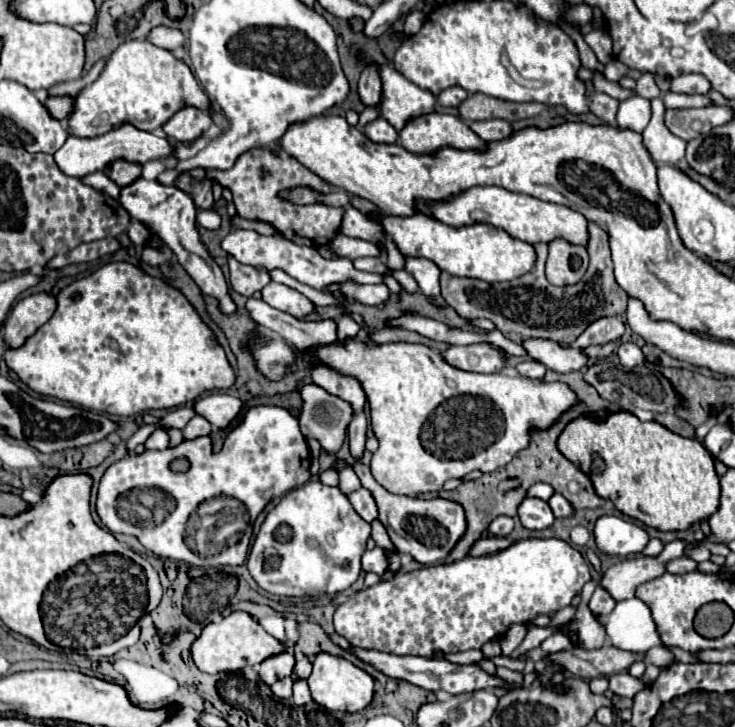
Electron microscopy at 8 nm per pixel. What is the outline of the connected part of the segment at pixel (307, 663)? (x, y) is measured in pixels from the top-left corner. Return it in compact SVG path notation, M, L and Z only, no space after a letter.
M297 654L297 664L295 664L295 668L293 668L293 674L291 674L291 678L293 680L299 680L299 678L309 678L309 674L311 674L311 660L305 656L305 654Z

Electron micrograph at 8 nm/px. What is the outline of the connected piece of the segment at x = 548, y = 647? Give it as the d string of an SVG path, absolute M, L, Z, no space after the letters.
M559 632L559 634L555 634L555 636L549 636L547 640L543 640L541 642L541 650L543 652L557 652L557 650L569 650L569 648L573 648L573 642L569 640L569 636L567 636L567 632Z

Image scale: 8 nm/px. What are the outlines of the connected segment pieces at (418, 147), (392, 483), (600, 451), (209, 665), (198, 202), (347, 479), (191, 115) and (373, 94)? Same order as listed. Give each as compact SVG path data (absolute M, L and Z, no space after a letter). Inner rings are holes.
M437 110L429 112L429 116L417 116L417 120L409 120L405 128L399 132L401 144L415 154L433 152L441 146L453 148L485 148L485 142L457 116L441 114Z
M349 340L345 346L337 342L333 346L319 348L317 350L317 358L323 364L329 364L329 366L337 368L343 374L355 376L361 382L361 386L363 386L363 390L365 390L365 394L369 398L369 404L371 404L371 428L373 428L373 432L375 432L375 436L379 440L379 448L377 448L377 452L373 454L373 460L371 460L371 474L385 490L389 490L393 494L403 494L403 496L419 496L419 494L427 494L427 492L439 492L449 478L463 478L463 476L467 476L473 470L493 472L493 470L505 466L519 450L527 448L529 430L531 428L549 428L559 418L559 414L565 412L575 402L575 394L561 382L553 382L553 384L535 382L535 380L520 376L516 368L513 367L506 367L501 372L495 372L495 374L465 372L465 370L453 368L441 356L441 352L437 352L437 350L433 350L433 348L425 346L425 344L379 344L379 346L367 346L367 344L359 342L359 340Z
M627 410L609 412L605 418L583 414L563 428L557 448L567 460L573 460L573 464L577 464L591 478L597 496L611 500L621 514L657 530L687 530L691 524L707 520L719 508L719 476L715 472L711 454L695 438L679 436L655 420L641 422ZM593 460L603 464L601 470L593 468Z
M231 612L221 622L209 622L191 646L193 662L197 664L199 670L209 674L235 672L255 662L263 662L265 658L279 654L283 650L285 646L277 638L273 638L269 632L265 632L263 626L247 612Z
M183 172L175 182L173 182L175 188L181 188L183 192L187 192L195 206L199 210L213 210L213 204L215 204L215 198L213 198L213 184L205 178L205 180L195 180L189 172Z
M343 468L339 472L339 488L345 492L345 494L351 494L353 490L357 490L361 486L357 474L351 470L351 468Z
M181 108L181 112L175 112L175 116L163 124L163 132L181 142L191 142L207 130L209 124L211 116L207 112L201 112L199 108Z
M377 64L365 66L359 78L359 98L365 106L379 106L381 102L381 80L377 72Z

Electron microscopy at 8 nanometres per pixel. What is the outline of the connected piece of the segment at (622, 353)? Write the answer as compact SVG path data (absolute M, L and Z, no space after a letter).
M631 342L621 344L619 350L617 350L617 354L619 354L621 364L627 366L627 368L635 368L635 366L639 366L639 364L645 362L645 356L643 356L641 348L635 346L635 344L631 344Z

